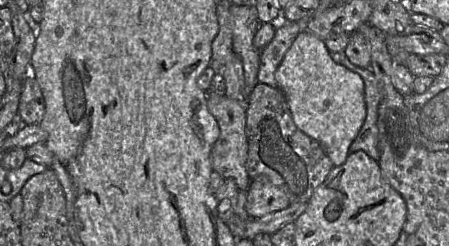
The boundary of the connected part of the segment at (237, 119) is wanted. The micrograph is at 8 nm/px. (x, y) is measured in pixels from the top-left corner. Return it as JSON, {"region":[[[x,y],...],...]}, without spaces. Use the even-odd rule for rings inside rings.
{"region":[[[207,93],[207,106],[210,113],[216,119],[220,135],[213,146],[211,163],[213,171],[220,174],[224,179],[232,179],[240,191],[247,191],[252,181],[246,168],[248,153],[248,140],[246,136],[246,101],[231,99],[226,95]]]}

